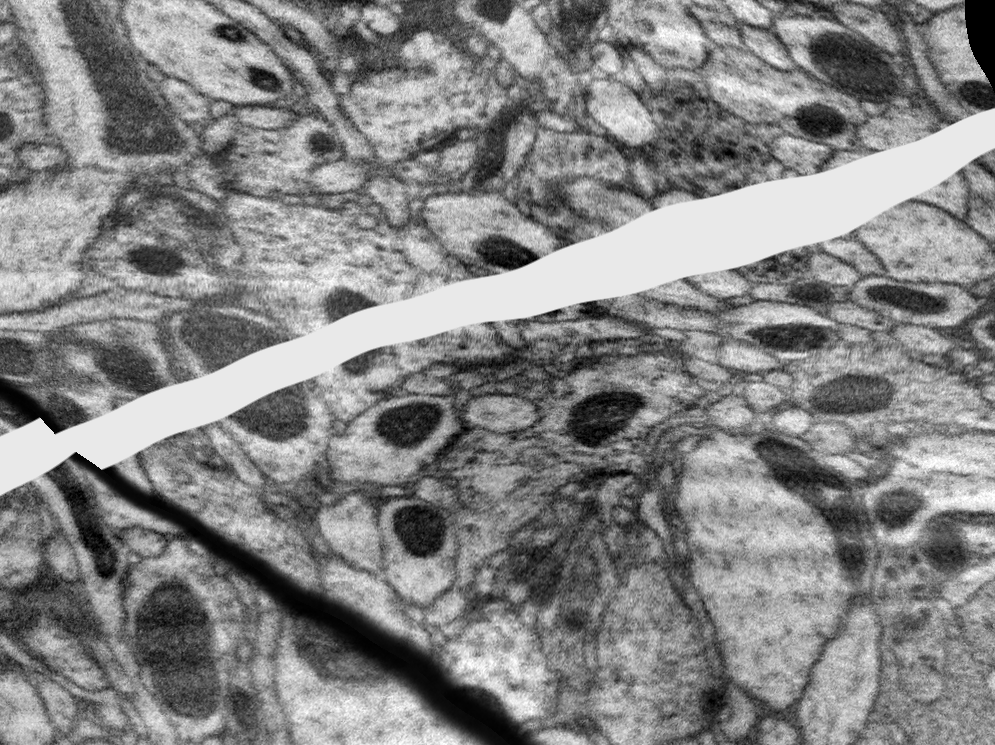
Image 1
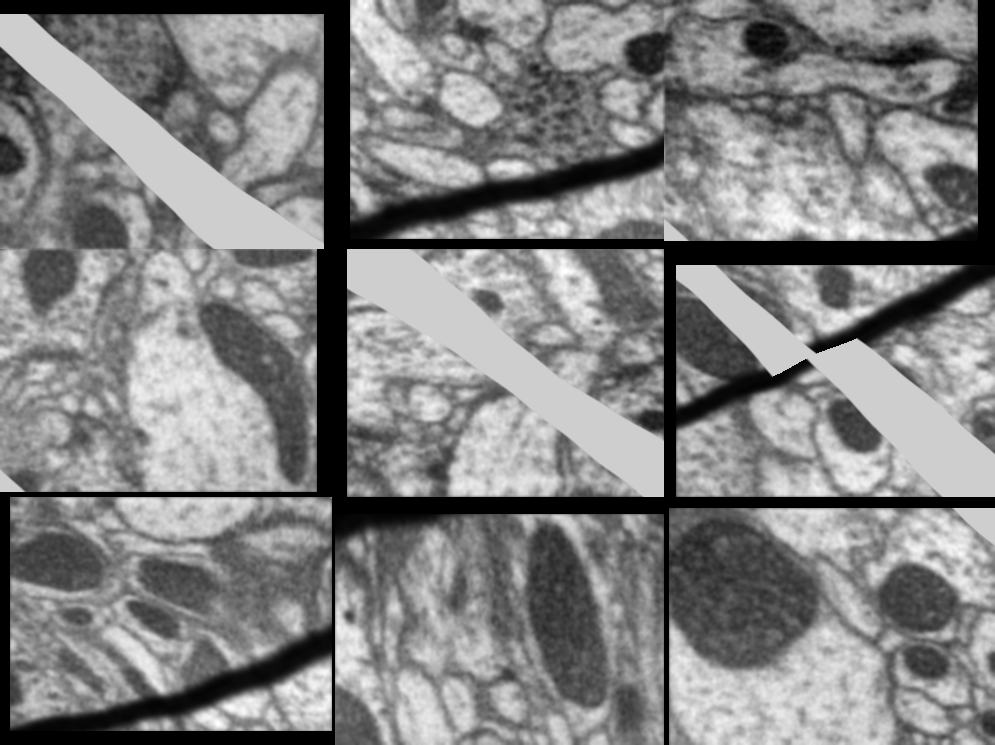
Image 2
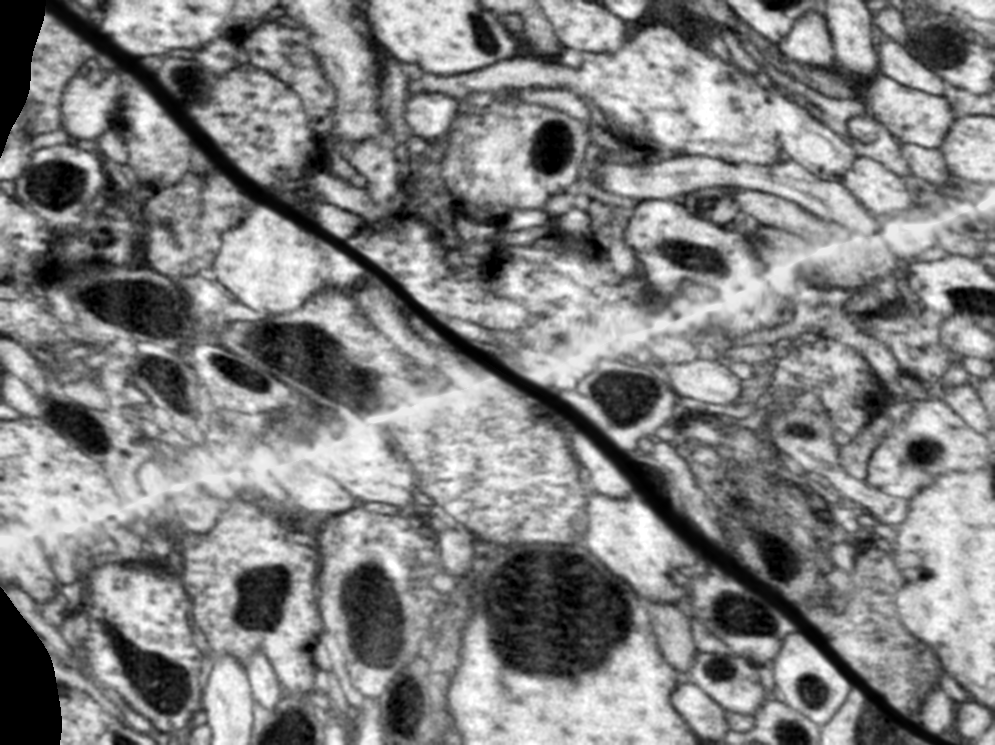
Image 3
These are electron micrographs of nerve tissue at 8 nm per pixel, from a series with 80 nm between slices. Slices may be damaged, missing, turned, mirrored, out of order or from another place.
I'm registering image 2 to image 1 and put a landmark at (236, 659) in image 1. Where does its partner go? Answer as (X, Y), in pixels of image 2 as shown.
(616, 634)

